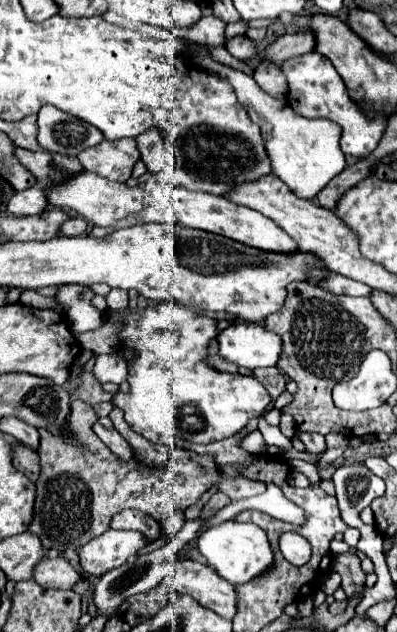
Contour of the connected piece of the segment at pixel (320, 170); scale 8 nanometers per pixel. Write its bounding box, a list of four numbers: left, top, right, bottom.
[185,44,345,198]

